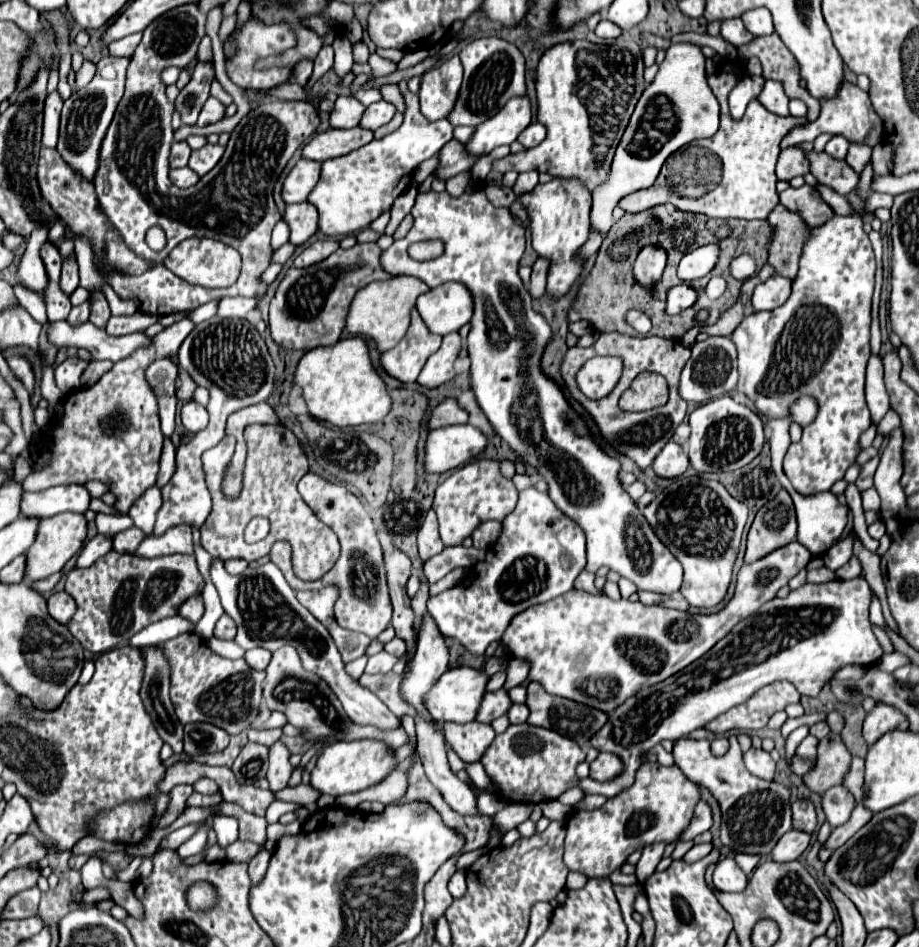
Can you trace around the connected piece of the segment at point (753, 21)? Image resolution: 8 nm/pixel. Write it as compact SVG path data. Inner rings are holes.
M758 7L758 9L744 13L742 21L744 21L746 29L754 35L772 35L774 33L774 23L772 23L770 11L764 7Z

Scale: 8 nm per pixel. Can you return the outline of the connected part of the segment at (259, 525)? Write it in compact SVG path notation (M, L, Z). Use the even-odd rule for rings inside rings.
M256 517L248 523L246 527L246 541L254 543L254 541L260 541L268 535L268 519L266 517Z

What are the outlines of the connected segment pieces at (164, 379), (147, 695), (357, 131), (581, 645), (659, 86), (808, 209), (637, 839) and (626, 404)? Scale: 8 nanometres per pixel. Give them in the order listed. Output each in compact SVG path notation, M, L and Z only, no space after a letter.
M158 359L154 365L146 369L146 381L152 387L158 407L160 407L160 421L162 433L166 437L174 431L174 413L176 413L176 377L178 367L168 359Z
M144 647L142 649L144 661L146 661L146 673L142 683L142 699L146 705L146 711L154 719L154 727L172 747L176 755L180 755L182 749L182 723L178 721L174 713L174 705L168 695L168 661L164 659L162 651L156 647Z
M354 127L354 129L328 129L324 133L318 133L302 149L302 157L310 159L310 161L322 163L326 159L348 155L350 151L370 143L372 139L374 139L374 133L366 131L362 127Z
M792 541L790 545L784 545L782 549L776 549L774 553L768 553L766 557L750 565L742 565L732 601L720 613L714 615L692 615L662 605L648 607L640 601L632 603L628 599L612 601L606 593L586 593L572 589L562 597L556 597L542 605L532 605L530 609L518 613L518 617L510 621L506 633L502 635L502 645L508 649L510 657L524 659L530 663L528 681L538 681L546 689L546 693L566 697L594 709L602 709L602 713L612 713L628 697L634 697L634 693L640 693L642 689L664 681L666 677L678 673L680 669L688 667L704 653L708 653L718 643L718 639L730 633L736 623L746 619L766 601L774 599L778 589L788 585L788 581L798 571L802 571L810 559L810 551L798 541Z
M672 43L656 79L646 87L632 113L632 119L616 147L606 181L602 181L602 185L592 191L594 203L590 211L590 231L608 233L616 203L638 189L650 187L656 181L664 161L678 147L694 139L714 135L718 131L718 123L720 107L706 83L706 57L700 45Z
M802 185L798 189L788 187L780 193L780 203L786 209L798 213L808 225L822 225L834 215L830 205L824 203L820 193L812 185Z
M652 761L644 763L630 789L608 799L600 809L574 811L570 815L566 821L564 863L570 871L580 871L586 877L608 877L636 849L656 841L678 841L678 835L688 827L698 801L698 785L686 779L676 765L662 767Z
M640 373L622 393L620 407L624 411L648 411L668 401L668 384L656 373Z

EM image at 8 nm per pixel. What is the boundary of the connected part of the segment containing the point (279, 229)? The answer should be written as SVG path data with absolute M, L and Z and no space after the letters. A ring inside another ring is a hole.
M280 221L276 227L274 227L274 231L272 231L272 249L276 251L278 247L282 247L284 243L288 243L288 225L286 225L286 221Z

